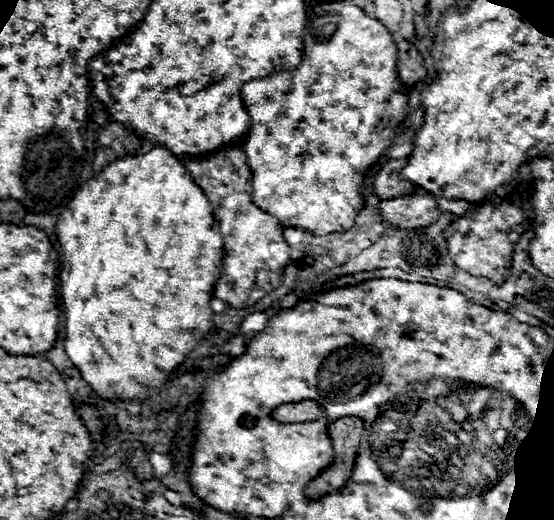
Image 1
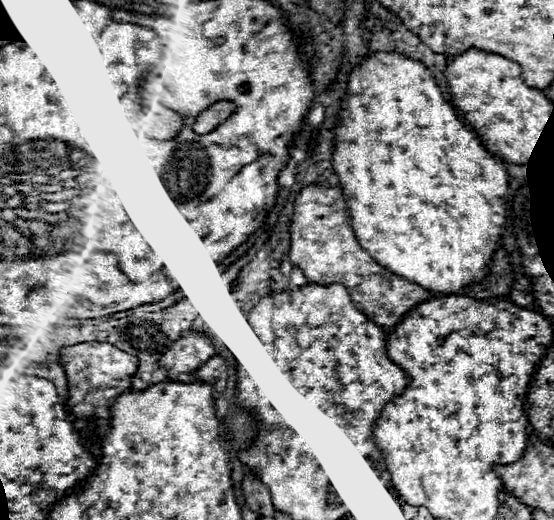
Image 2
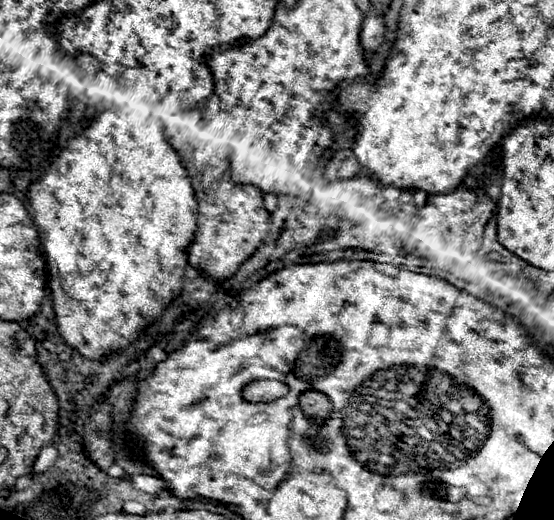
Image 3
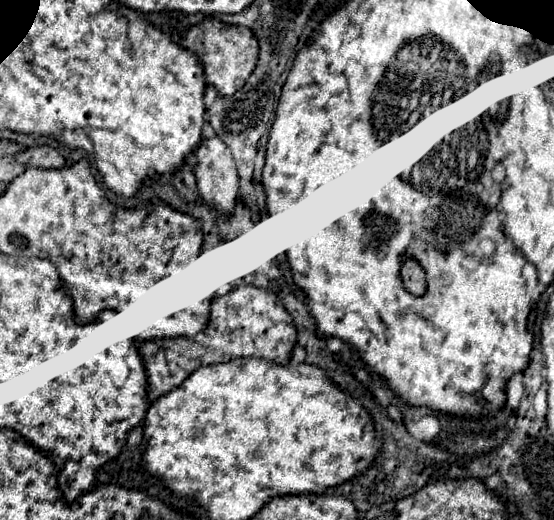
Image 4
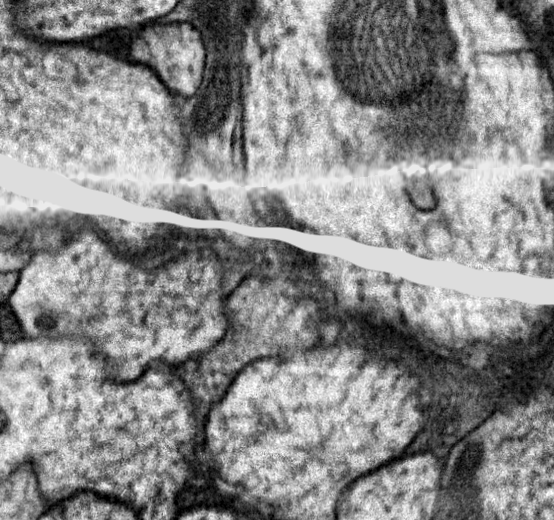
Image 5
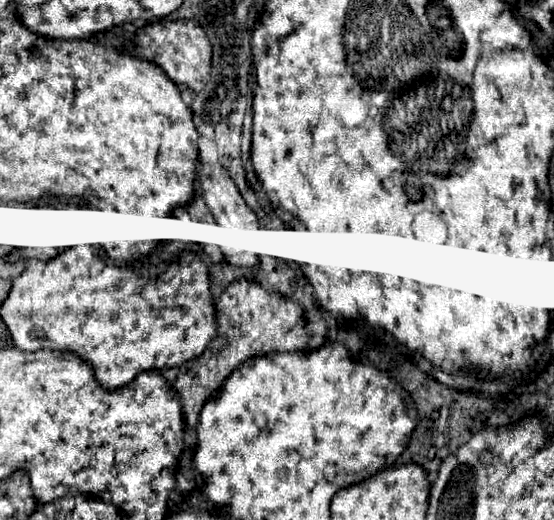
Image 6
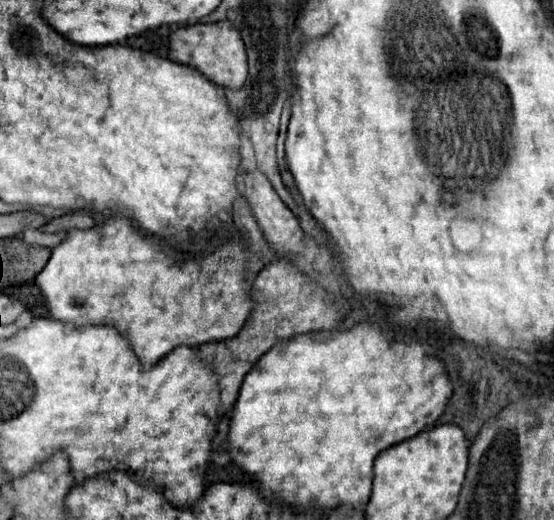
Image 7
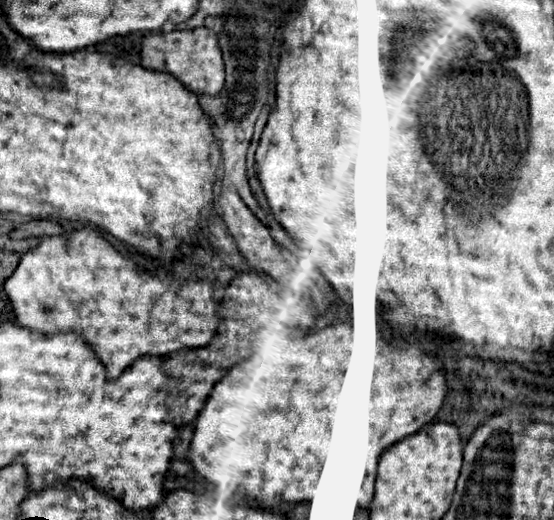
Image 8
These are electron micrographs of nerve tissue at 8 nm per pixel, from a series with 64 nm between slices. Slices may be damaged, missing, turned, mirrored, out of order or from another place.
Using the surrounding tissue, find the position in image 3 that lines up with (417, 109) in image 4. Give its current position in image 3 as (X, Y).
(406, 414)

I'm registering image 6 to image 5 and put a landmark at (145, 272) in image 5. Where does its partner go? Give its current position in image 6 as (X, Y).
(138, 277)

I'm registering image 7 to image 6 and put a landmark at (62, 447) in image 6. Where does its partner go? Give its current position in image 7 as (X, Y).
(102, 419)

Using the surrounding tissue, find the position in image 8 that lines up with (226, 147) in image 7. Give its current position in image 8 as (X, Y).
(195, 155)

